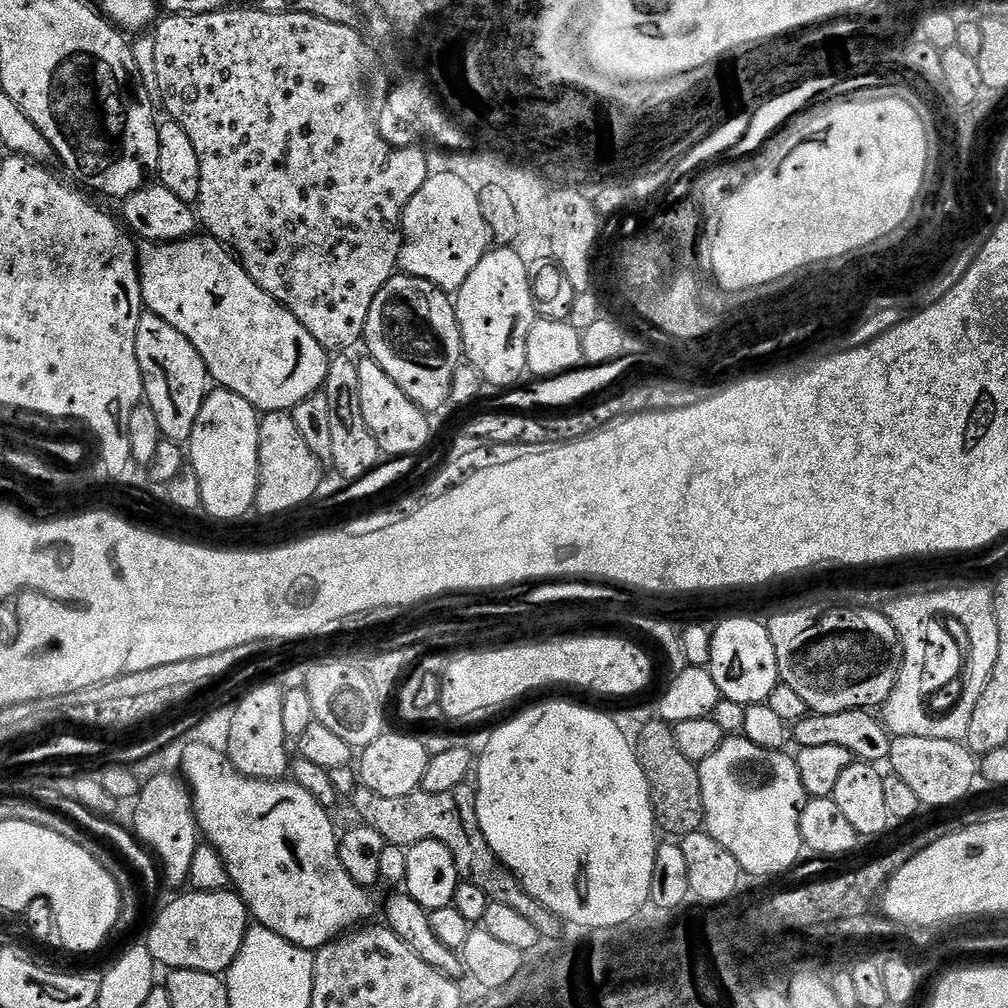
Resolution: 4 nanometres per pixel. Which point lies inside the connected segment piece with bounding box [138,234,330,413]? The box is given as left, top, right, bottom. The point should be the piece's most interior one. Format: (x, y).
(253, 346)

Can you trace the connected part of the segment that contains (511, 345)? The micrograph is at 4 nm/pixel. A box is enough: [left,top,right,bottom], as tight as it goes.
[455,247,538,389]

